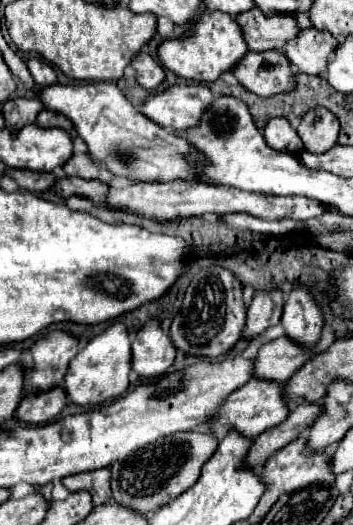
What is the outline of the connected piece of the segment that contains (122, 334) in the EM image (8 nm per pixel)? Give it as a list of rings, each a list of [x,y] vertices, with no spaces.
[[[113,323],[101,335],[93,337],[87,347],[83,347],[75,359],[69,363],[69,371],[63,381],[63,389],[77,405],[99,405],[103,401],[115,399],[129,389],[131,373],[131,341],[127,325]]]

